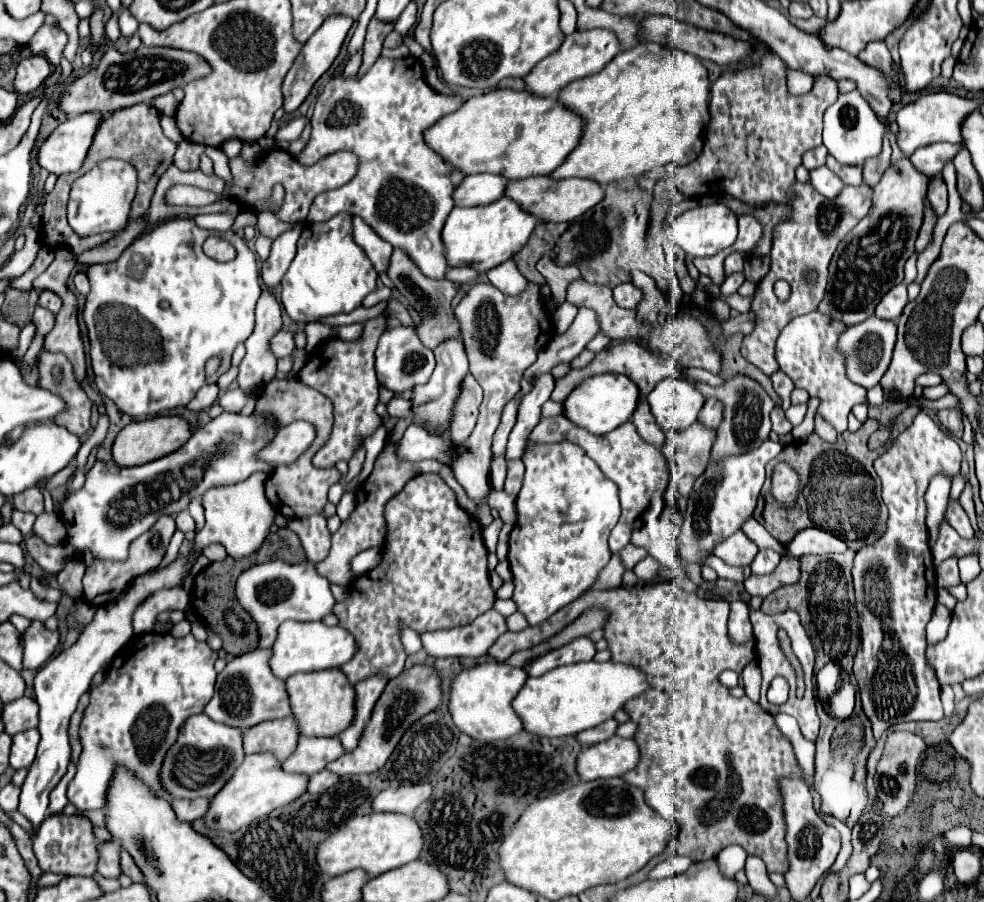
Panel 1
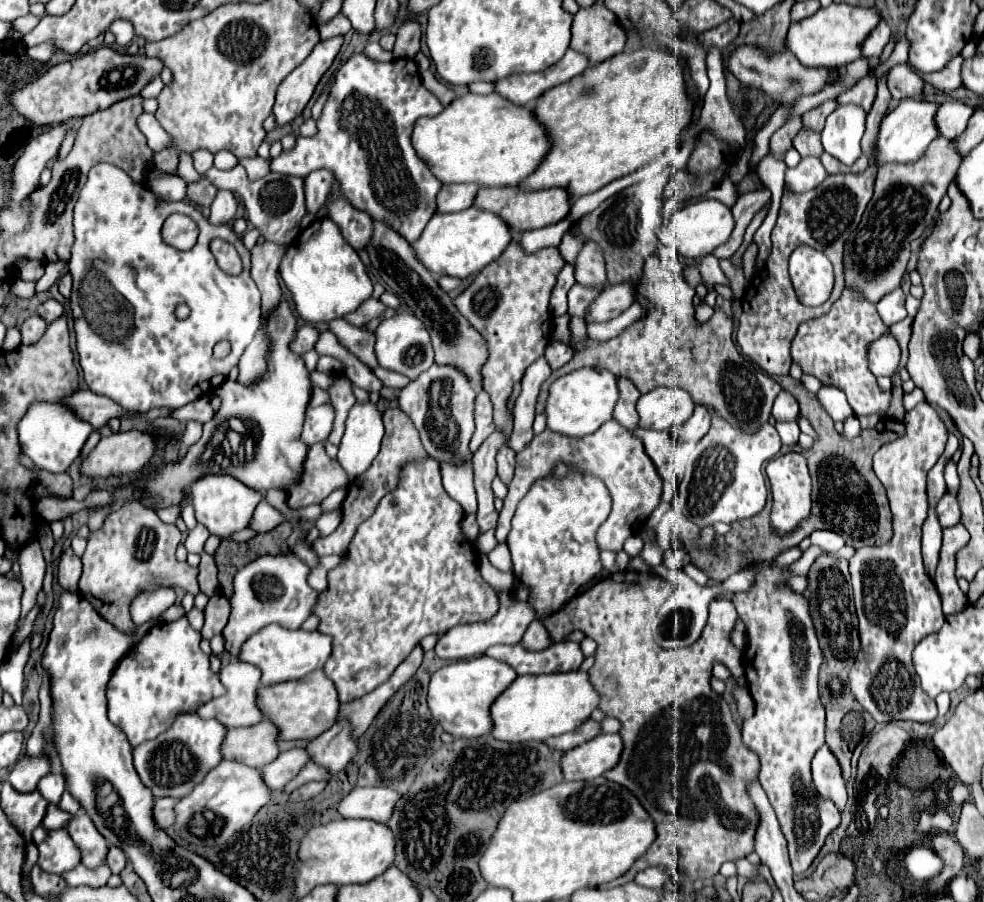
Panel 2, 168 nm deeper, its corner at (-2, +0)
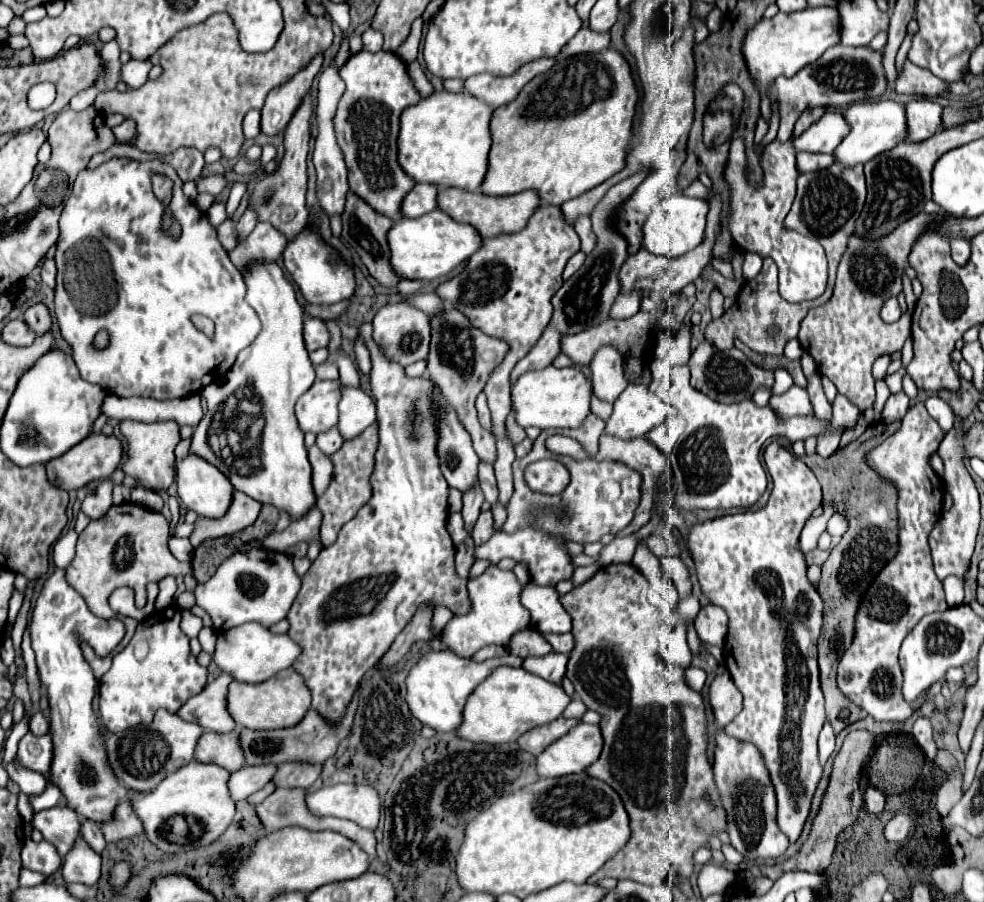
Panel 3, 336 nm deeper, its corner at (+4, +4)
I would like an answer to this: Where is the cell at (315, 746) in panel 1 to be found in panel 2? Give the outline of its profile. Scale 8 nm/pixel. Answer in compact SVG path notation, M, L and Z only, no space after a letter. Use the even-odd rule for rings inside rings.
M291 748L281 752L271 764L263 766L261 772L267 778L267 782L271 786L285 786L283 780L279 784L273 784L275 778L283 778L283 776L297 776L297 772L305 766L305 762L309 762L311 758L307 756L305 748Z

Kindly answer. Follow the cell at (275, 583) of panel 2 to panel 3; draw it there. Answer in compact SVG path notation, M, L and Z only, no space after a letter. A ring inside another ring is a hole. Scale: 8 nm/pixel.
M259 548L243 554L237 552L227 558L205 584L197 584L195 598L197 604L211 616L215 630L219 632L245 622L259 622L269 628L285 618L285 612L289 612L299 588L301 578L295 574L291 558L281 552Z

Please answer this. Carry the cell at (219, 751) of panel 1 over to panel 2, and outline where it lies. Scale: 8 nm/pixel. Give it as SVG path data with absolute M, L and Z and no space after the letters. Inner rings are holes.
M181 714L167 732L133 748L135 770L155 798L187 796L187 792L191 792L191 788L195 788L195 784L223 760L221 744L225 734L227 728L217 720L203 720L197 714Z

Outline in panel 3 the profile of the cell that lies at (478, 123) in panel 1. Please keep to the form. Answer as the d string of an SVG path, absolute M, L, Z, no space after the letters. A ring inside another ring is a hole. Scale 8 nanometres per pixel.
M433 92L419 104L405 108L397 140L397 160L409 178L441 188L477 192L489 162L491 108L465 92Z

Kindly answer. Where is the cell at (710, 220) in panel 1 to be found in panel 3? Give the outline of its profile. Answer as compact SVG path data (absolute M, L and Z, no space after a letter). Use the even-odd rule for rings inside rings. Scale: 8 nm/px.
M681 192L661 200L651 214L647 216L643 224L643 248L655 256L665 256L669 260L675 260L689 250L697 248L705 234L705 218L709 212L709 204L699 198L689 198Z

